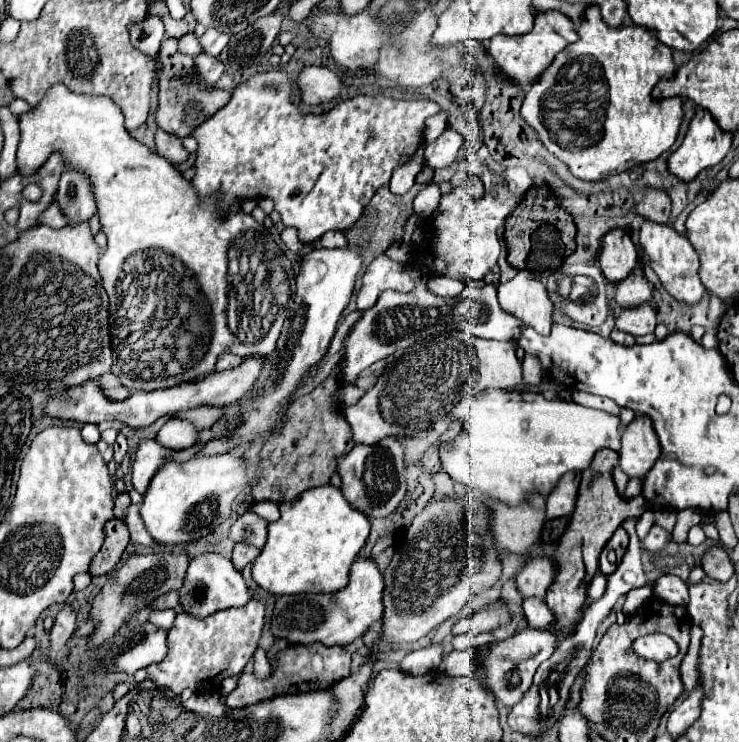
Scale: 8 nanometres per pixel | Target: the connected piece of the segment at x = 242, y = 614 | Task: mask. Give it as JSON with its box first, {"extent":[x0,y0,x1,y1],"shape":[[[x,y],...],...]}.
{"extent":[148,599,264,695],"shape":[[[250,599],[244,607],[230,607],[206,619],[194,619],[186,613],[176,617],[174,627],[168,631],[168,655],[164,661],[150,665],[148,679],[164,689],[180,695],[184,689],[192,691],[218,691],[226,677],[238,677],[248,659],[256,651],[264,625],[264,605]]]}

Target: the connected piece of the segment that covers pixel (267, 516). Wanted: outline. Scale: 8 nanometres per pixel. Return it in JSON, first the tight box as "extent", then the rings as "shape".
{"extent":[252,505,278,521],"shape":[[[254,505],[252,511],[262,517],[264,521],[276,521],[278,519],[278,505]]]}

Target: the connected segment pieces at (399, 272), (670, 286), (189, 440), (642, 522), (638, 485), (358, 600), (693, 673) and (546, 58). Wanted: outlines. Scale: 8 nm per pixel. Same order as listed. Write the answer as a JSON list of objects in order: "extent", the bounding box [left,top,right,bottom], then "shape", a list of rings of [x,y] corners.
[{"extent":[358,255,414,309],"shape":[[[386,255],[376,257],[364,277],[362,277],[362,289],[358,293],[358,309],[370,309],[376,305],[382,291],[392,289],[400,293],[408,293],[414,289],[414,281],[410,277],[410,265],[400,265]]]},{"extent":[640,221,706,305],"shape":[[[644,221],[642,229],[640,229],[640,247],[650,257],[652,271],[658,275],[664,289],[676,301],[694,305],[704,297],[706,287],[702,287],[702,281],[698,277],[698,253],[694,251],[694,247],[690,245],[690,241],[684,235],[678,235],[670,225]]]},{"extent":[158,418,198,449],"shape":[[[172,418],[158,431],[158,441],[170,449],[188,449],[194,445],[198,429],[187,420]]]},{"extent":[636,511,654,539],"shape":[[[644,511],[644,513],[640,515],[638,523],[636,523],[636,533],[638,533],[638,537],[644,539],[646,533],[652,529],[652,525],[654,525],[654,513],[652,513],[652,511]]]},{"extent":[624,477,642,499],"shape":[[[634,477],[634,479],[630,479],[628,481],[628,485],[626,485],[626,491],[624,491],[624,499],[632,499],[632,497],[638,497],[642,493],[642,479],[638,479],[638,477]]]},{"extent":[272,559,384,645],"shape":[[[356,559],[350,567],[350,577],[348,577],[348,585],[338,591],[338,593],[304,593],[304,595],[282,595],[276,599],[276,607],[274,607],[274,615],[272,615],[272,633],[276,639],[286,639],[288,643],[300,643],[300,645],[308,645],[308,643],[322,643],[322,645],[348,645],[352,643],[356,637],[364,635],[368,631],[368,627],[380,619],[382,613],[382,589],[384,589],[384,581],[382,575],[378,571],[378,565],[372,559]]]},{"extent":[680,651,698,691],"shape":[[[688,651],[682,665],[680,665],[680,675],[684,681],[684,689],[692,691],[698,685],[698,671],[696,671],[696,659],[698,659],[698,651]]]},{"extent":[488,11,578,85],"shape":[[[548,11],[548,13],[538,13],[532,31],[522,35],[522,37],[520,35],[514,35],[514,37],[496,35],[494,39],[490,39],[488,53],[494,59],[494,63],[498,65],[498,69],[508,79],[512,79],[518,85],[530,85],[550,67],[556,53],[560,53],[566,45],[574,43],[576,39],[578,39],[578,35],[576,35],[574,23],[558,11]]]}]

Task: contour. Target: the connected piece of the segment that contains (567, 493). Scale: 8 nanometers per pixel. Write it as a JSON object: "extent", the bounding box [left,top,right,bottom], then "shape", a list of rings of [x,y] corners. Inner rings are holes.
{"extent":[546,473,576,519],"shape":[[[566,473],[560,483],[552,489],[552,493],[548,495],[548,509],[546,509],[546,517],[548,519],[556,519],[556,517],[568,517],[574,511],[574,503],[576,503],[576,473]]]}

